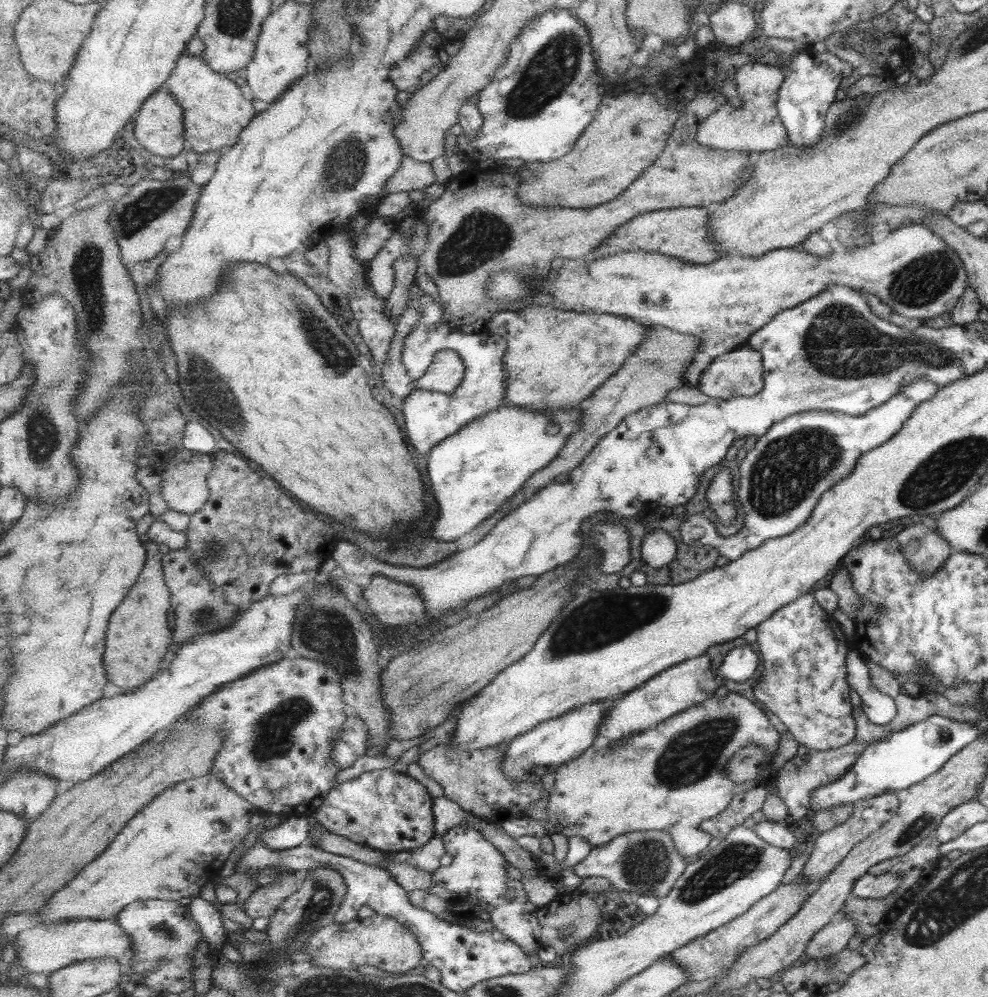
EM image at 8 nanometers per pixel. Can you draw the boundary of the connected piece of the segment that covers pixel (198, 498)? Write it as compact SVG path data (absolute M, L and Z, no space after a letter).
M179 452L159 471L162 492L171 509L195 515L210 499L208 478L214 468L213 457L199 452Z

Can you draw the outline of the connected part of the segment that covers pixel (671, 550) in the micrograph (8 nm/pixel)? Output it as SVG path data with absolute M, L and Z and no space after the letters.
M652 530L642 542L642 559L653 568L662 569L669 566L678 555L679 547L675 539L677 538L671 530Z

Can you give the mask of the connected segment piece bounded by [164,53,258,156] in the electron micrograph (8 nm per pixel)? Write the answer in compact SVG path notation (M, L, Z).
M183 54L183 57L178 61L178 67L173 71L164 88L169 90L178 100L178 103L182 105L186 125L186 140L192 145L191 149L201 156L207 152L213 152L213 150L223 152L227 148L235 146L239 142L241 132L258 115L252 100L247 100L239 86L234 82L234 76L215 72L215 69L207 64L203 55Z

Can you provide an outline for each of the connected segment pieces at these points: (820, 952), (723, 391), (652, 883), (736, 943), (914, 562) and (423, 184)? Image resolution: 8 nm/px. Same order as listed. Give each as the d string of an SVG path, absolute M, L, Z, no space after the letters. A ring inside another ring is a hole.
M838 915L813 935L806 945L802 959L829 957L845 949L849 938L855 934L853 921Z
M744 346L731 349L725 354L719 355L699 375L699 392L709 398L726 400L730 397L751 397L761 391L762 379L762 355L755 349Z
M635 831L616 836L609 844L593 847L585 859L572 866L577 877L597 876L607 878L616 891L633 892L639 895L653 895L659 900L669 895L679 880L679 860L691 864L698 859L696 856L683 856L677 852L673 837L665 831Z
M799 874L798 878L788 885L779 885L778 888L767 894L758 903L755 903L748 911L743 912L738 918L730 920L721 927L710 931L708 935L701 936L687 945L670 954L678 964L682 964L690 972L689 981L705 980L719 974L722 970L729 969L735 959L746 951L747 948L767 939L785 921L791 919L801 908L801 904L812 893L805 878Z
M915 521L914 525L909 528L902 529L894 536L894 539L903 558L920 575L930 575L939 567L942 567L943 562L945 562L945 559L951 551L947 543L943 542L943 540L933 532L933 529L926 528L923 526L923 523L919 521Z
M405 153L399 170L386 182L385 197L409 190L423 191L435 182L435 172L429 162L419 162Z

